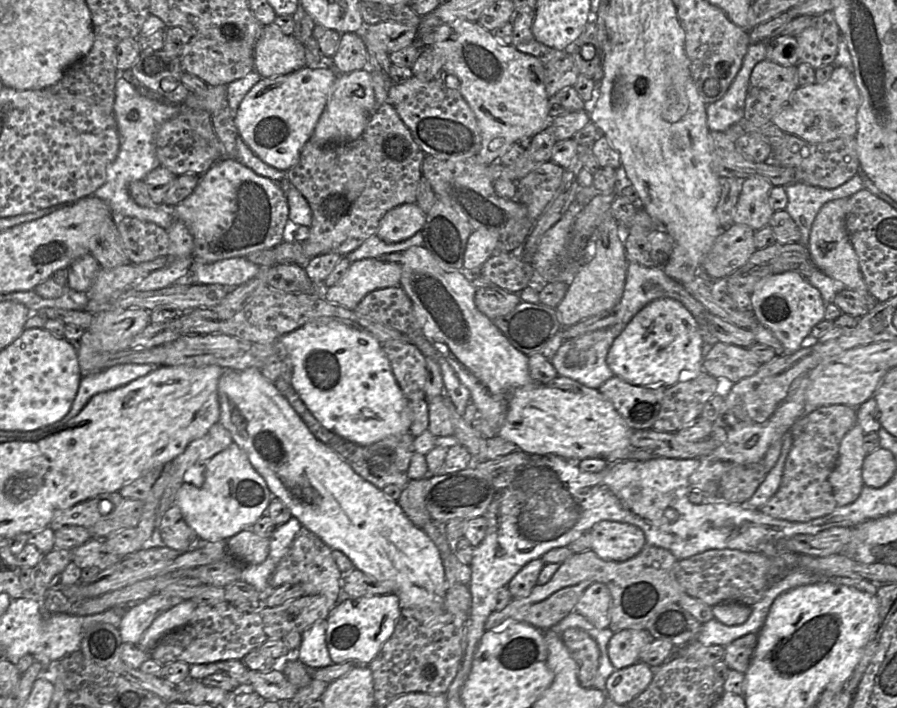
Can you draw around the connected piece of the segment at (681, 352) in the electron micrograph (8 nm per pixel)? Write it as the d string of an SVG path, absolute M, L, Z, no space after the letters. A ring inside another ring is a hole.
M659 298L644 306L614 340L607 364L614 376L640 386L671 387L697 377L703 371L704 340L690 311L671 298Z

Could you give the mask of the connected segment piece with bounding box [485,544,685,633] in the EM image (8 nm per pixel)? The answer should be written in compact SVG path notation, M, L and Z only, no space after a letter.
M646 544L634 557L623 562L606 561L599 558L592 550L573 554L561 563L558 571L544 585L536 585L531 593L523 598L514 598L501 611L493 611L485 622L485 630L498 632L516 623L528 623L541 631L546 631L560 622L569 613L575 611L575 606L583 592L593 583L600 582L610 590L612 607L610 610L610 625L612 632L625 629L647 630L651 620L665 607L678 604L684 591L674 576L674 567L678 563L676 557L667 549Z

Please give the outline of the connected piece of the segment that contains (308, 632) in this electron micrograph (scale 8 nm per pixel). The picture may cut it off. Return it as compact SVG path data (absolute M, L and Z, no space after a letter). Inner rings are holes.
M327 618L317 620L301 632L299 660L311 668L323 668L333 663L326 643Z

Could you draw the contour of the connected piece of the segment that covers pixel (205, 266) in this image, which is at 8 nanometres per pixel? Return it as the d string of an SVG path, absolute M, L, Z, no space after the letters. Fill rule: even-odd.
M234 257L211 263L193 261L190 268L196 275L197 285L220 284L235 288L254 278L260 266L246 257Z

